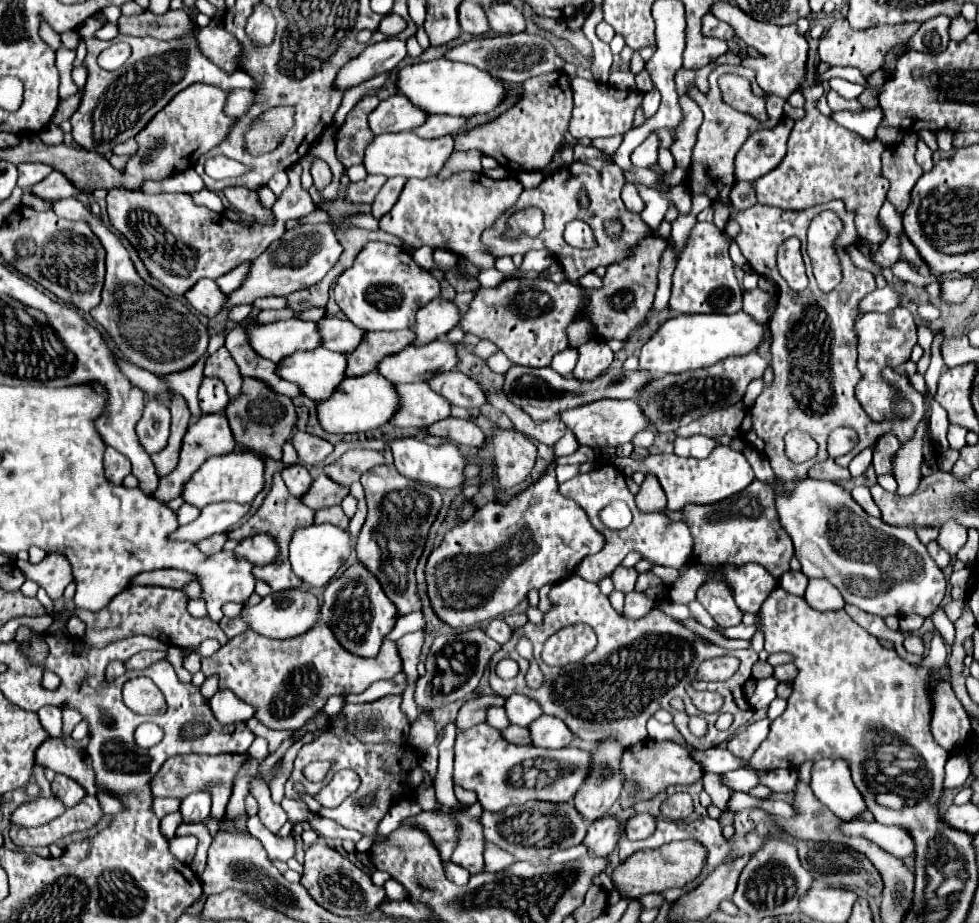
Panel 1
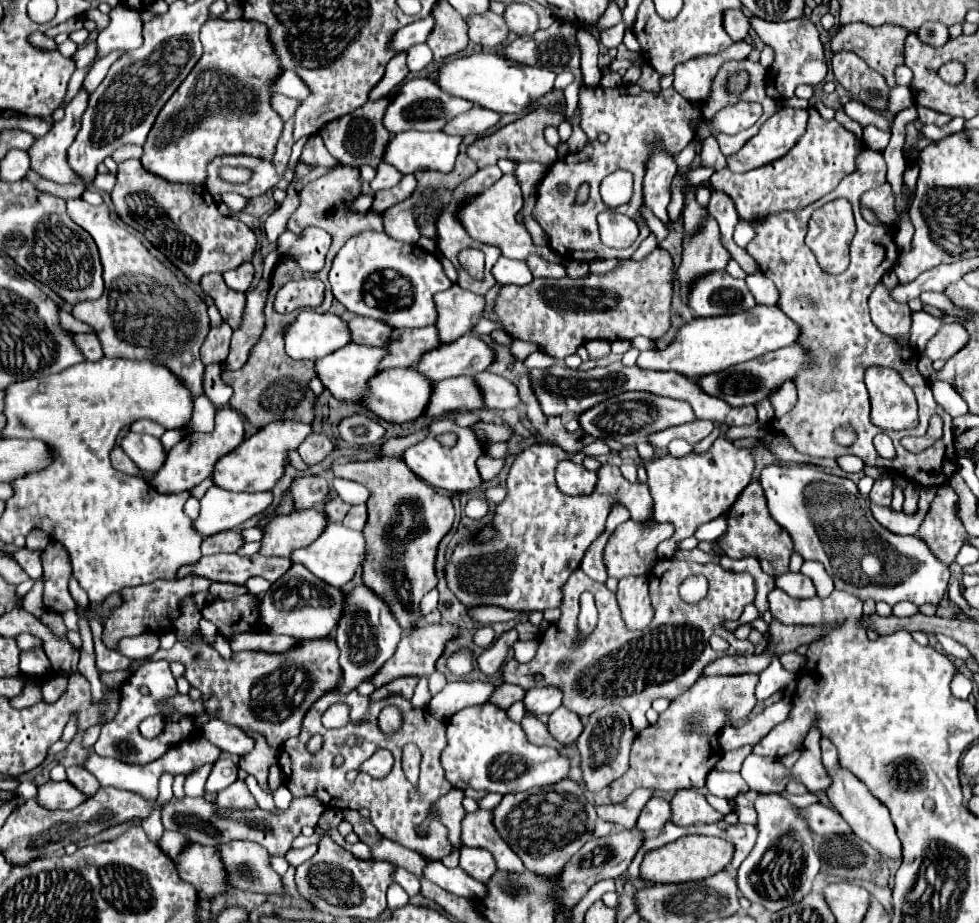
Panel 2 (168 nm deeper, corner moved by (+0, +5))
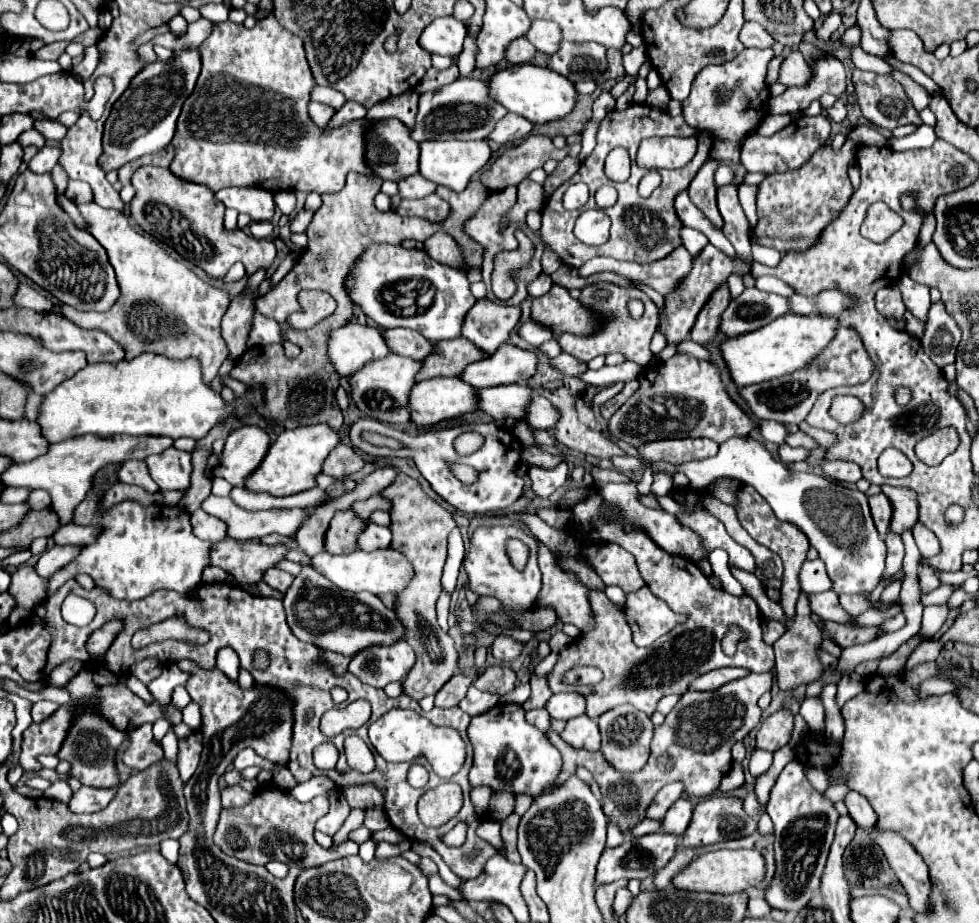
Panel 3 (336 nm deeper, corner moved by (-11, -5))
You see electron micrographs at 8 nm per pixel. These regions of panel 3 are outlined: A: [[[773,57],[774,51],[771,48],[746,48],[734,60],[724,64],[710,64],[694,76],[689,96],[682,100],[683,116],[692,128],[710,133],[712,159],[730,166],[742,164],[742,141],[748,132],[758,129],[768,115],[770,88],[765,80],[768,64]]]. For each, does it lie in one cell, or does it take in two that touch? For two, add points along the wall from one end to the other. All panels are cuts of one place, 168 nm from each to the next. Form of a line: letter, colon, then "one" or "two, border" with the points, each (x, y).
A: one

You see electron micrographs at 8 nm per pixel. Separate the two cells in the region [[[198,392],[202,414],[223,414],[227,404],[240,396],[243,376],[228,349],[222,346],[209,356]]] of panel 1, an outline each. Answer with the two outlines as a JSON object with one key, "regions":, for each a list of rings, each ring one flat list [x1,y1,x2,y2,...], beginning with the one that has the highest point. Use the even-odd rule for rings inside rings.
{"regions":[[[222,346,209,356,203,372,204,377,220,379,226,387,229,402,240,396,243,376,228,349]],[[204,377,198,392,198,401,202,414,223,414,229,404,224,383,220,379]]]}

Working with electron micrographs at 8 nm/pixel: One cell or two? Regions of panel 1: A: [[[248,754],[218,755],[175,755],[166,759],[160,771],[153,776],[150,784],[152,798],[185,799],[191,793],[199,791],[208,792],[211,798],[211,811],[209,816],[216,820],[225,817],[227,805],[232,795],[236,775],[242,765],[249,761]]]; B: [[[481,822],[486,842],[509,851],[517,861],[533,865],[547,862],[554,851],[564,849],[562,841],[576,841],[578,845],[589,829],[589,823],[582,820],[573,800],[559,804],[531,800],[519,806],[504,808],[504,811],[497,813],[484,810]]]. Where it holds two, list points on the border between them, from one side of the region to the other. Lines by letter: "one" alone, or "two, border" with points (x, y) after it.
A: one
B: one

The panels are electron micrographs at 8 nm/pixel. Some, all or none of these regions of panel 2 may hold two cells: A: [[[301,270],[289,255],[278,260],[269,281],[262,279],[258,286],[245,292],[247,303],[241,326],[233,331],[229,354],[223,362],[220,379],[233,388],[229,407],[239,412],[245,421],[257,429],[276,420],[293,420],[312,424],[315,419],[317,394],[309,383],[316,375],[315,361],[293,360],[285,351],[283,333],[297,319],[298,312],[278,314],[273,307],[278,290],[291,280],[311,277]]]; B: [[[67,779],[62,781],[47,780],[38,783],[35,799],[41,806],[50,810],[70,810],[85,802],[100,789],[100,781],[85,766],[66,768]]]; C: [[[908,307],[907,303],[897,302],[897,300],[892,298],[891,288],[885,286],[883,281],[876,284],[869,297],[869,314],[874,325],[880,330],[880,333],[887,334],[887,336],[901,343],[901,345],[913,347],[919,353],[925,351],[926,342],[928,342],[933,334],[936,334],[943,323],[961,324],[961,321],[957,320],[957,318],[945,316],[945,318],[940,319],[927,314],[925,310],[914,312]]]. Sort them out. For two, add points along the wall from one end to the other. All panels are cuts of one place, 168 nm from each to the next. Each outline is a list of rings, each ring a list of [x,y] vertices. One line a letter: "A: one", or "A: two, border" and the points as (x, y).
A: two, border (269, 281), (262, 310), (262, 333), (239, 368), (223, 369)
B: two, border (66, 779), (77, 788), (88, 797)
C: two, border (911, 311), (908, 334), (910, 345)

